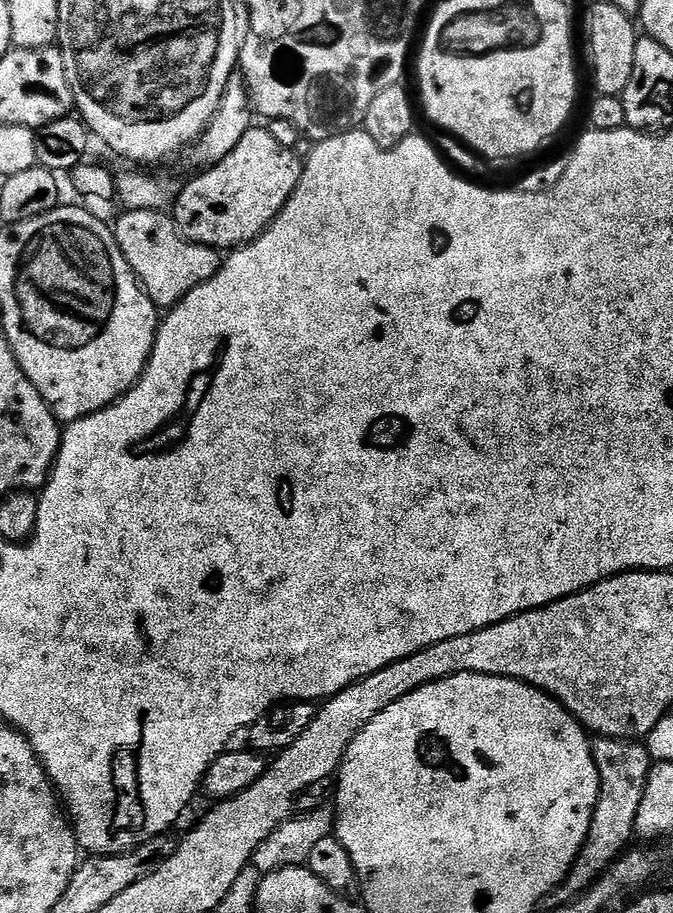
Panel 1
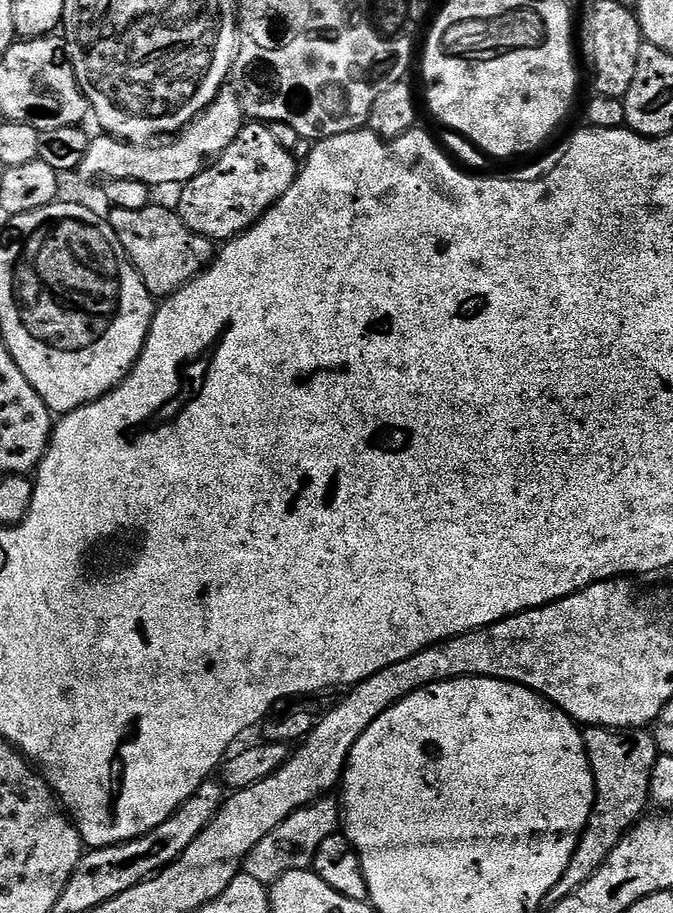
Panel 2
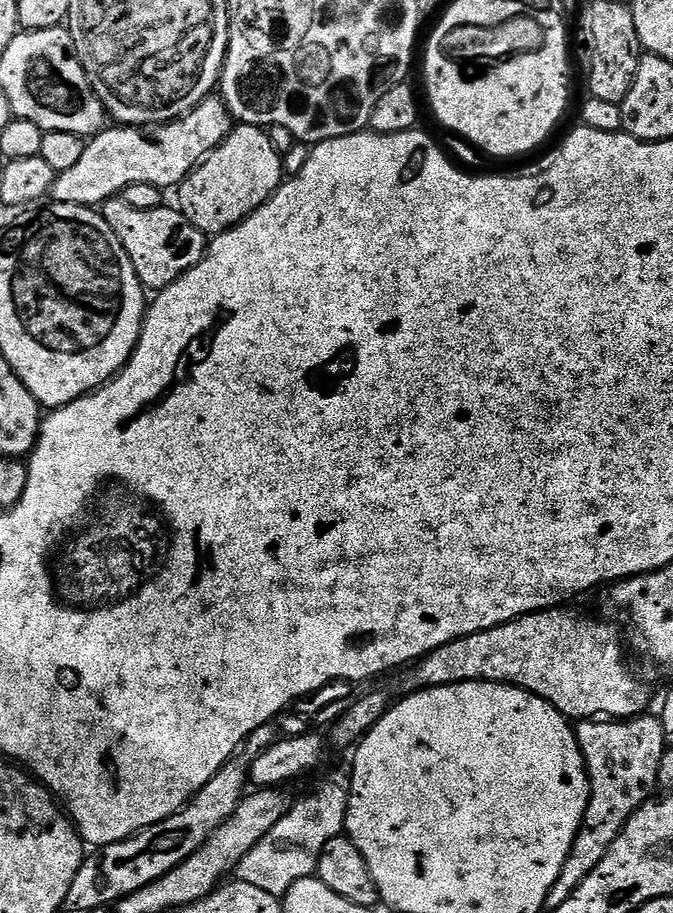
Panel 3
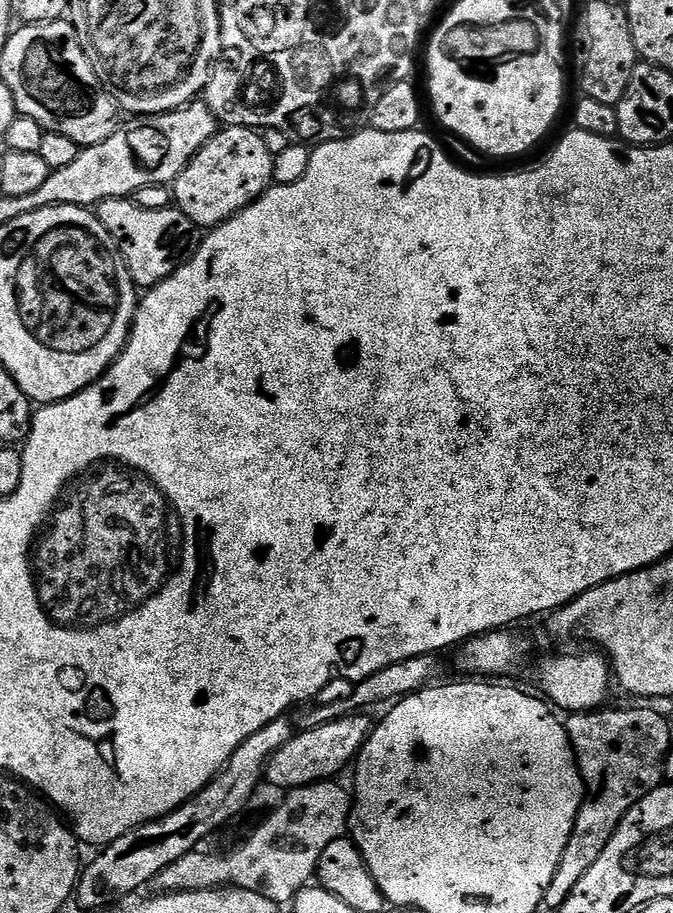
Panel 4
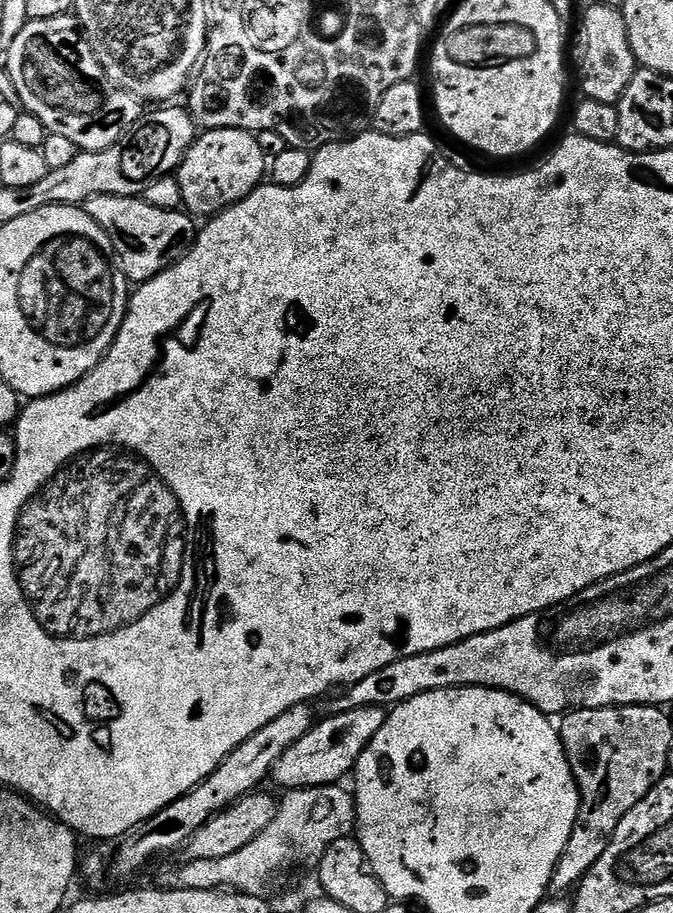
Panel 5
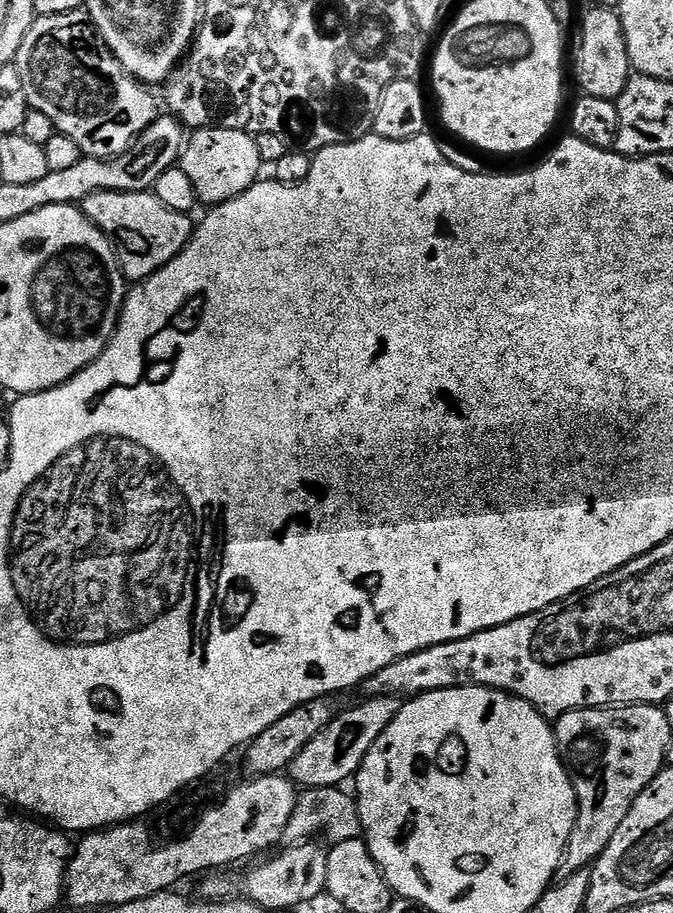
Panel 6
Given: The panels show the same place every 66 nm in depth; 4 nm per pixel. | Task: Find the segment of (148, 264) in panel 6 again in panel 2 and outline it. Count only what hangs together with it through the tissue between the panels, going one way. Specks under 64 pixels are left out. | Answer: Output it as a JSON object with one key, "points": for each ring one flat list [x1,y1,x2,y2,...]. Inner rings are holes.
{"points":[[149,206,140,210,112,208,109,213,106,219,114,230,121,253,136,267,153,298,173,296,179,288,195,280,214,259,213,241,190,230,179,211]]}

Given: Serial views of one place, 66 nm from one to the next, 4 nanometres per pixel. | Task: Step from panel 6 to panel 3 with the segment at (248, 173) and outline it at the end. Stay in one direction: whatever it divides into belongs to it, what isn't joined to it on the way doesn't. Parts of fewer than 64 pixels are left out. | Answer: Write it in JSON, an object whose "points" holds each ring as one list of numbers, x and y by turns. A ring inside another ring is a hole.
{"points":[[237,123,231,134,179,184,181,214,209,237,230,230,280,189,286,179,284,160,259,124]]}

